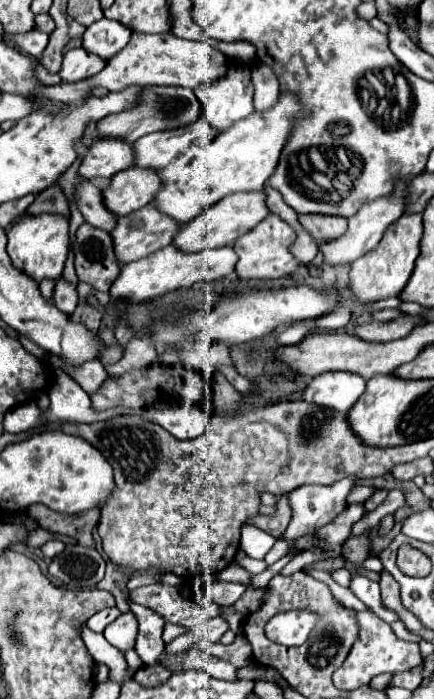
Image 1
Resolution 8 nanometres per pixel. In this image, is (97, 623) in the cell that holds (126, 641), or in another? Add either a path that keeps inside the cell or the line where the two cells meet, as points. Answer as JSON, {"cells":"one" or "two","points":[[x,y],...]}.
{"cells":"two","points":[[103,633],[104,628],[106,628],[108,624],[114,622],[114,620],[118,618],[120,613]]}

